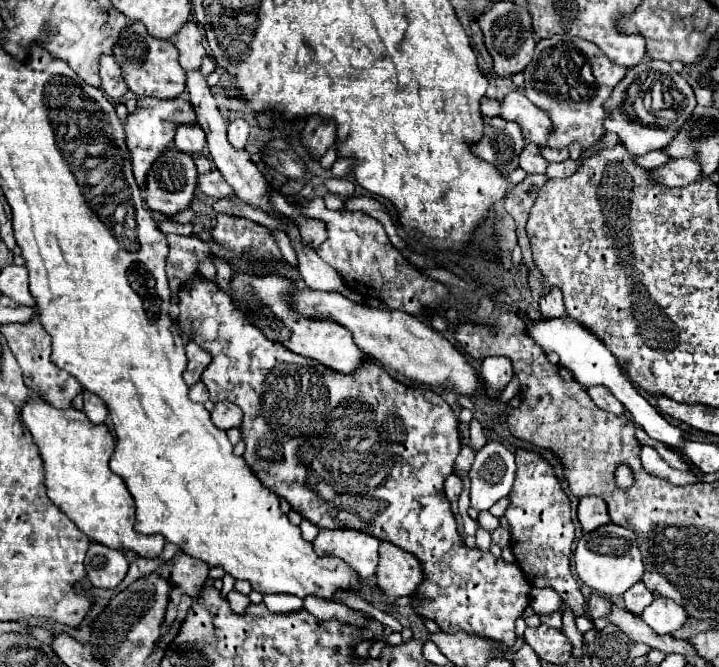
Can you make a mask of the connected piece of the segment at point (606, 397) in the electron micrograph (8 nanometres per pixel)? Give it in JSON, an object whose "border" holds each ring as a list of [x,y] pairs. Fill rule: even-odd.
{"border":[[[588,387],[586,393],[594,399],[594,403],[608,411],[608,413],[614,413],[614,415],[622,415],[624,413],[624,407],[618,399],[614,399],[614,395],[610,395],[610,391],[606,387]]]}

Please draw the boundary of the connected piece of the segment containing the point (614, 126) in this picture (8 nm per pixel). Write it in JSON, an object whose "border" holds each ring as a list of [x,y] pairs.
{"border":[[[632,69],[626,71],[624,79],[614,87],[610,99],[604,103],[608,113],[604,121],[604,131],[616,133],[622,145],[628,147],[632,155],[644,155],[648,151],[666,147],[678,131],[664,131],[636,123],[632,117],[630,89],[632,89]]]}

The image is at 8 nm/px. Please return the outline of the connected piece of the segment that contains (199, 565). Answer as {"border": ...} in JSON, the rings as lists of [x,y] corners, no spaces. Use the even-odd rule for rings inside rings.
{"border":[[[178,553],[172,561],[164,563],[158,569],[158,575],[168,577],[174,585],[178,585],[182,589],[184,595],[188,597],[198,597],[200,591],[204,589],[206,581],[208,581],[208,573],[210,567],[206,567],[206,563],[202,563],[200,559],[194,559],[186,553]]]}

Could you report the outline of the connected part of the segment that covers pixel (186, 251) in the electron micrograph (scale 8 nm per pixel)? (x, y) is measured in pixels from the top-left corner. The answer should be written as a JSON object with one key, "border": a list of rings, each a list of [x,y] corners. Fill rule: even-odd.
{"border":[[[166,235],[168,239],[168,259],[166,259],[166,273],[172,289],[172,301],[178,301],[180,285],[192,277],[198,277],[198,261],[206,261],[208,257],[208,243],[196,237],[182,237],[182,235]]]}

